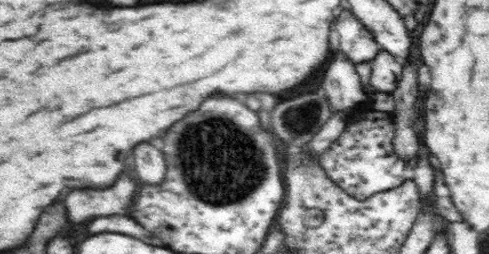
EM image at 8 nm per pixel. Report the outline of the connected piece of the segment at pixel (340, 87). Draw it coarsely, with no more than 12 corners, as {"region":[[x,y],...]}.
{"region":[[337,50],[321,90],[334,111],[368,99],[355,63]]}

